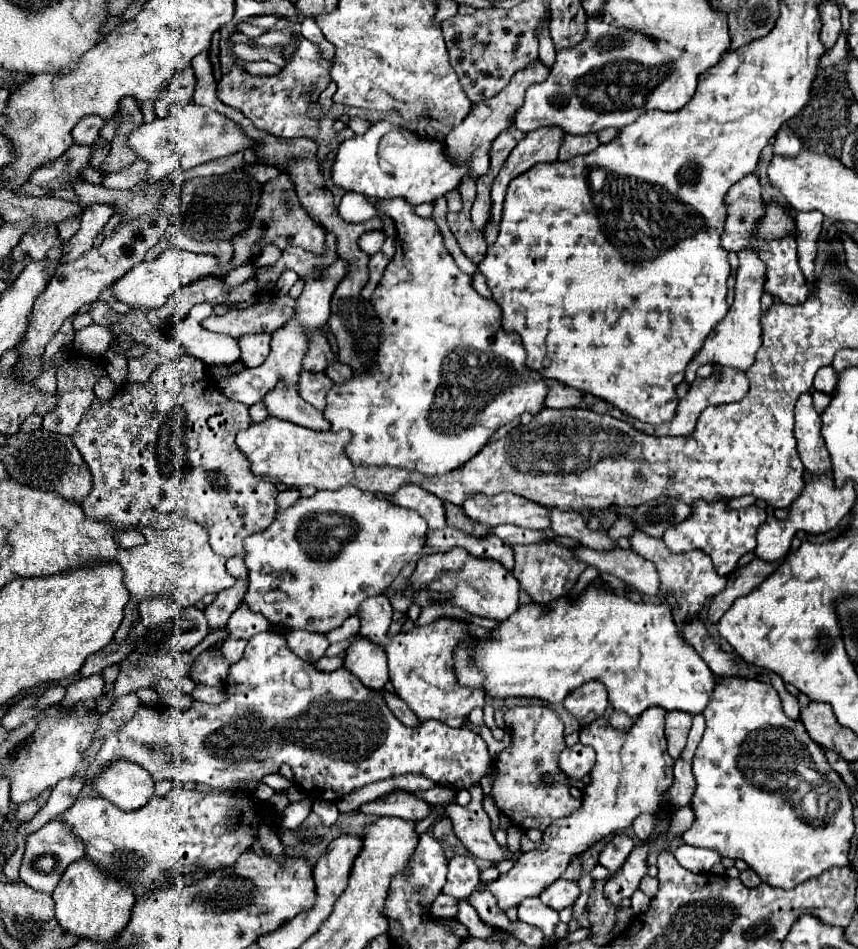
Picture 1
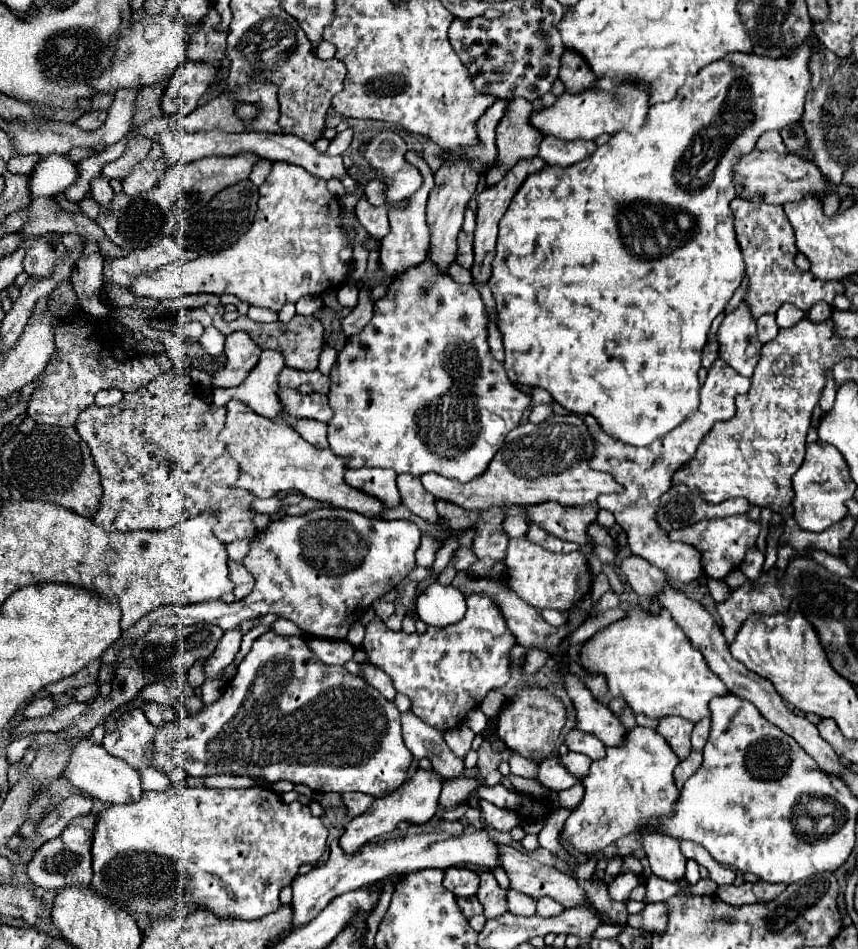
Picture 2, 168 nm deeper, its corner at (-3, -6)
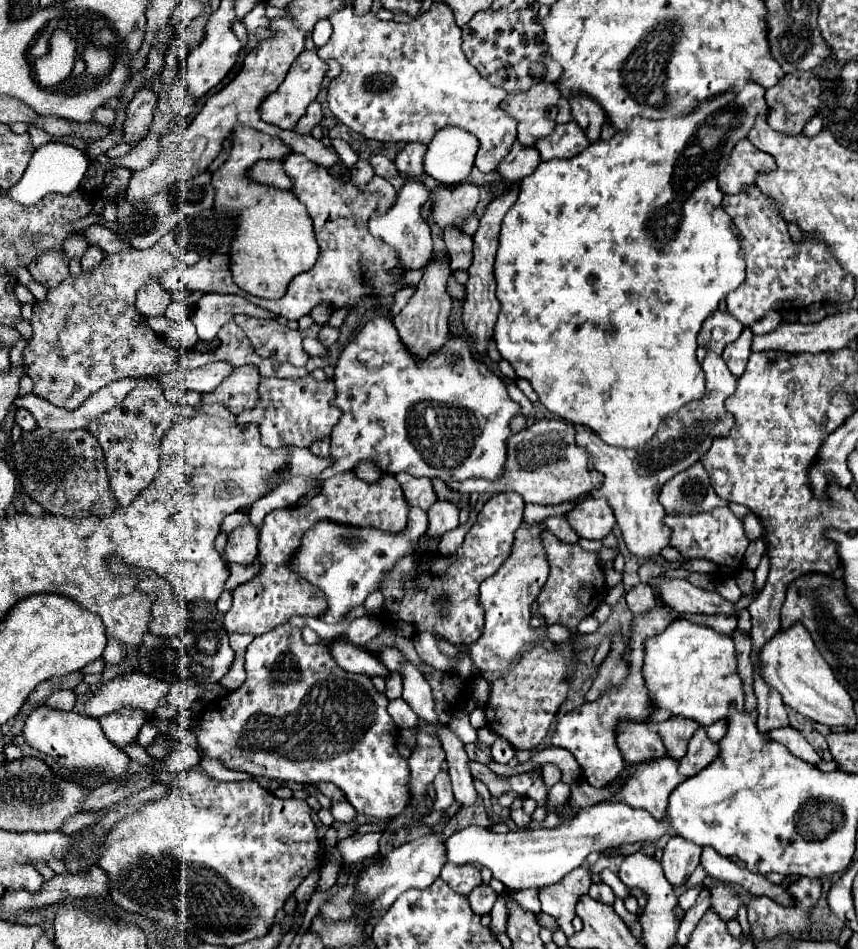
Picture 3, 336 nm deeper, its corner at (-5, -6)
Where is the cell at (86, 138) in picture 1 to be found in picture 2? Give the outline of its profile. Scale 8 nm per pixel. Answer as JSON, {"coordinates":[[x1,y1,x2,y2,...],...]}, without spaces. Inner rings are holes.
{"coordinates":[[90,111,90,113,84,113,78,121,76,121,76,125,80,127,80,129,84,129,84,131,94,131,94,129,100,129,102,125,104,125,104,121,106,121,106,111]]}

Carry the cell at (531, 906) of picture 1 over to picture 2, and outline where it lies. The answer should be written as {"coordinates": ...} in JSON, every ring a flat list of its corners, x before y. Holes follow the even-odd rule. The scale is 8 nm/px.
{"coordinates":[[550,897,538,899,536,915,540,915,540,917,554,917,554,915,560,915,562,911,564,911,564,907,560,903,554,903,554,899,550,899]]}

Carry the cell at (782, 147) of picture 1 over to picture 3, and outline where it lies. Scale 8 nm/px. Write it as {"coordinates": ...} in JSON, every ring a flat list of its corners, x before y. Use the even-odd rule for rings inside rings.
{"coordinates":[[794,71,788,73,776,87,766,89,766,105,768,105,768,125,776,131,784,131,786,135,802,133,804,125,818,113,820,107,820,81,812,71]]}

